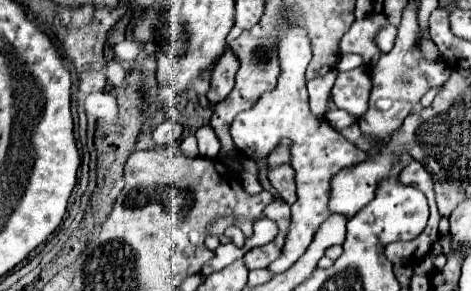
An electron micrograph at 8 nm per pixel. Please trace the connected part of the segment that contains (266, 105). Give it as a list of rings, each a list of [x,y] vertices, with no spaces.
[[[286,24],[278,26],[278,30],[280,30],[278,56],[280,56],[282,74],[278,78],[276,88],[270,94],[262,94],[260,102],[256,102],[254,108],[250,108],[248,112],[240,112],[230,124],[230,136],[236,150],[242,156],[252,160],[266,160],[284,138],[290,140],[288,164],[296,172],[298,200],[294,202],[294,206],[290,206],[292,222],[290,222],[290,230],[288,230],[282,254],[268,266],[272,274],[286,272],[302,256],[306,246],[312,242],[314,230],[318,230],[322,218],[326,218],[326,214],[330,212],[326,210],[330,178],[338,170],[344,170],[346,166],[356,166],[366,158],[366,152],[358,150],[354,144],[342,138],[342,134],[334,130],[324,116],[314,116],[310,112],[305,72],[312,58],[312,48],[306,34]]]

